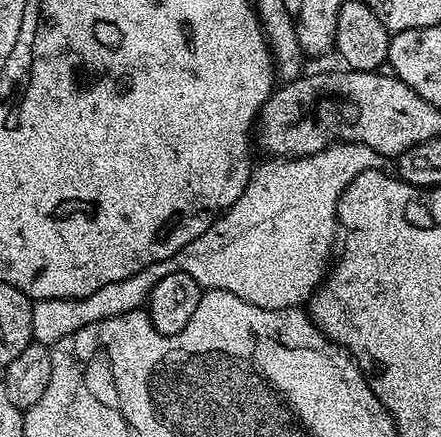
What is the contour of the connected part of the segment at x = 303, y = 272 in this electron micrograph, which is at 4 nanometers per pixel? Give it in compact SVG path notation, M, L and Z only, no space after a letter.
M346 141L306 157L269 159L266 165L258 164L236 203L216 218L199 239L187 243L174 257L127 279L107 283L107 287L99 287L99 291L91 291L86 297L33 301L34 342L52 347L59 339L67 339L67 335L91 323L141 309L163 273L186 273L201 284L202 290L227 291L255 307L295 309L304 306L330 268L333 240L339 237L337 208L343 191L355 175L378 168L382 161L381 154L371 151L371 147Z

